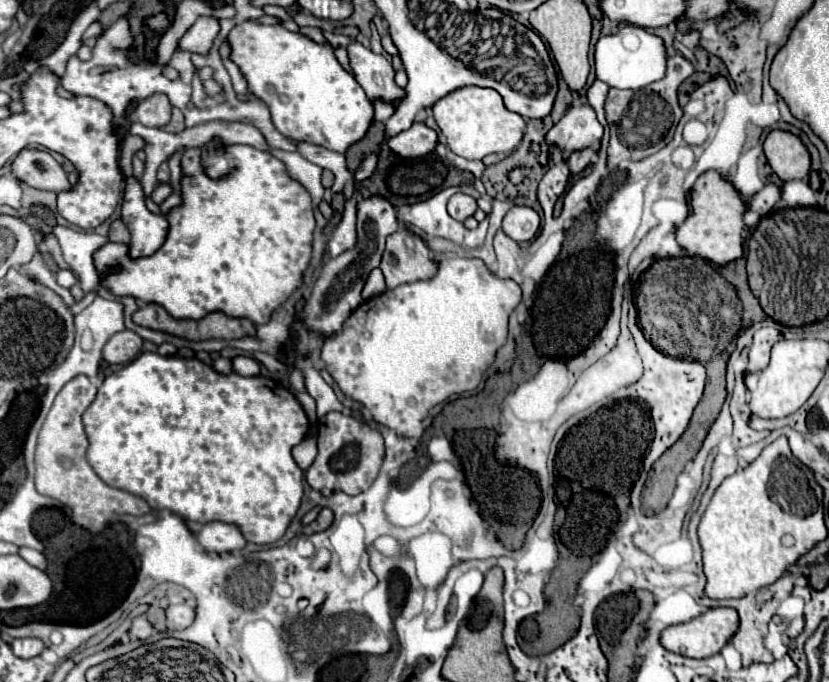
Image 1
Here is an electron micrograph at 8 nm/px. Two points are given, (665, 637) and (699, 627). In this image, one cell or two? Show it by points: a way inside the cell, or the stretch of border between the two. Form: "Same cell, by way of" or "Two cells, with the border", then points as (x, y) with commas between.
Same cell, by way of (682, 630)

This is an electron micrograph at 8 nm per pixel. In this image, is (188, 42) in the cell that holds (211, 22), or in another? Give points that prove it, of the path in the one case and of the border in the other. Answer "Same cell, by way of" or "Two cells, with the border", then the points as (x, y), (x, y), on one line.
Same cell, by way of (203, 38)

